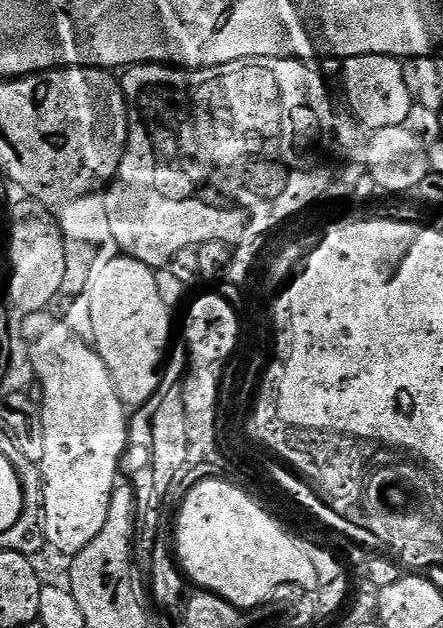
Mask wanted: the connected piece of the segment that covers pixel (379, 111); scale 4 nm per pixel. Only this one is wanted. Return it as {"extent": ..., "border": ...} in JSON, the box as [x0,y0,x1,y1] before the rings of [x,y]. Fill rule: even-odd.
{"extent":[343,54,412,131],"border":[[[363,54],[343,59],[344,94],[348,97],[346,106],[361,127],[368,126],[369,131],[382,128],[403,126],[410,116],[412,97],[410,88],[406,88],[404,62],[391,58],[388,54]]]}

